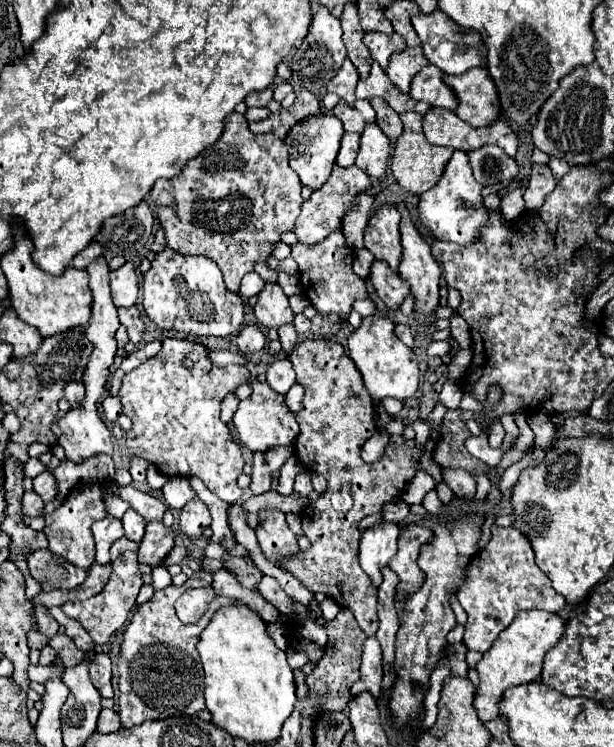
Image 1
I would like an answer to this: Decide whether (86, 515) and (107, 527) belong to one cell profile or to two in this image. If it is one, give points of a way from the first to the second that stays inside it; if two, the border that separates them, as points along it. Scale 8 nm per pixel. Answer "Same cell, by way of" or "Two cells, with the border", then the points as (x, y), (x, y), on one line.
Two cells, with the border (95, 563), (95, 542), (93, 539), (91, 527), (92, 524), (94, 524), (94, 522), (100, 521), (102, 518), (108, 516), (109, 513)

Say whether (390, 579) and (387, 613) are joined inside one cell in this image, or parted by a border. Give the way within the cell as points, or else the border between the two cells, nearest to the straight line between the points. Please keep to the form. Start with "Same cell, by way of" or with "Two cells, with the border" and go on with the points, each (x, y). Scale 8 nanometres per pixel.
Same cell, by way of (389, 596)

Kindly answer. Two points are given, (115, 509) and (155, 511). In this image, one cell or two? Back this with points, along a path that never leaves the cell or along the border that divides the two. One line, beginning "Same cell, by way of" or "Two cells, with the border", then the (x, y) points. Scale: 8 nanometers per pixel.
Two cells, with the border (116, 487), (117, 491), (119, 492), (119, 495), (124, 500), (126, 500), (128, 504), (130, 504), (130, 508)

